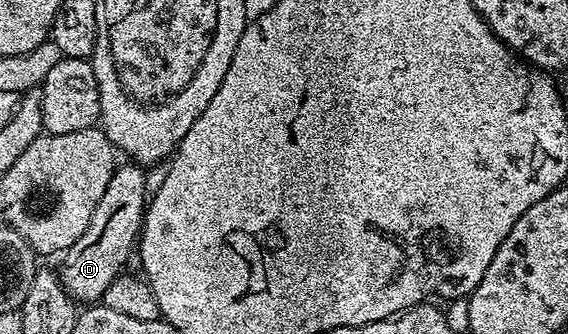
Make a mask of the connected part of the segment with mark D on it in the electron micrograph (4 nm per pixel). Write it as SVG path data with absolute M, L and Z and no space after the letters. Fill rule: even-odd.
M135 163L127 164L117 164L116 170L110 175L110 183L106 183L106 192L102 199L98 199L98 207L94 207L94 215L90 215L90 227L82 231L82 239L78 239L78 243L64 250L64 262L58 265L64 290L77 302L99 302L110 283L114 283L114 279L121 276L122 270L137 248L146 210L147 175L141 166Z

